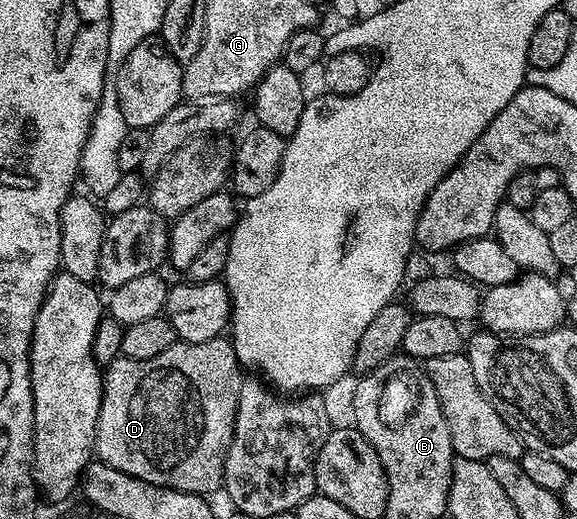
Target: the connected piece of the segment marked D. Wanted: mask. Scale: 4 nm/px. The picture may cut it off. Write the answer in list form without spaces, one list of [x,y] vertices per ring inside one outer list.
[[[220,335],[209,339],[205,343],[185,343],[176,340],[169,351],[161,351],[153,359],[138,361],[120,356],[112,365],[106,366],[103,375],[103,398],[101,399],[101,411],[95,428],[95,453],[98,460],[103,461],[109,467],[117,467],[117,471],[125,471],[125,475],[133,475],[133,479],[141,479],[145,483],[153,483],[157,487],[169,487],[186,493],[201,493],[211,495],[223,484],[223,468],[230,449],[231,440],[234,437],[234,423],[237,419],[238,397],[245,378],[244,370],[239,364],[235,348],[231,346],[226,336]]]

